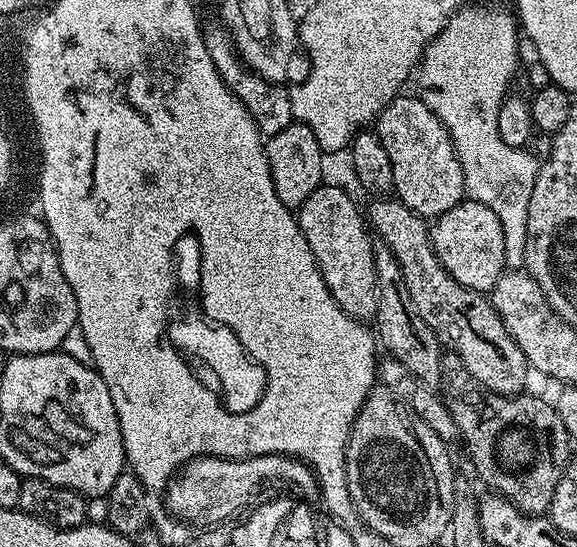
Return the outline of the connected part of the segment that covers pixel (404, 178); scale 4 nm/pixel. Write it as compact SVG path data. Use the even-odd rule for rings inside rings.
M402 93L382 109L375 130L391 157L393 191L407 209L432 221L466 198L463 169L447 129L416 94Z

